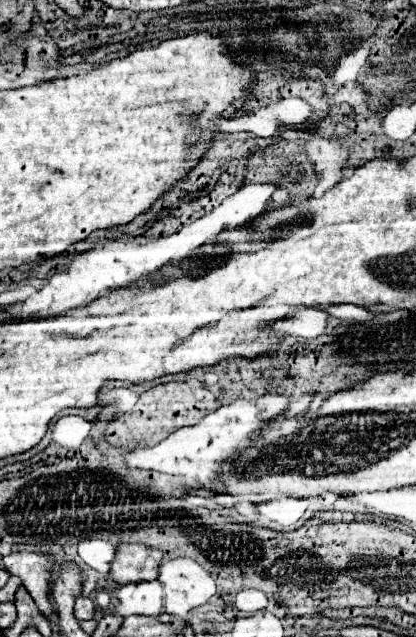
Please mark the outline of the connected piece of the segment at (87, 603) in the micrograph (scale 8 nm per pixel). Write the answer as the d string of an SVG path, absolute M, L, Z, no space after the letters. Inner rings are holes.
M77 598L75 600L75 616L79 620L93 620L95 618L95 602L91 598Z

